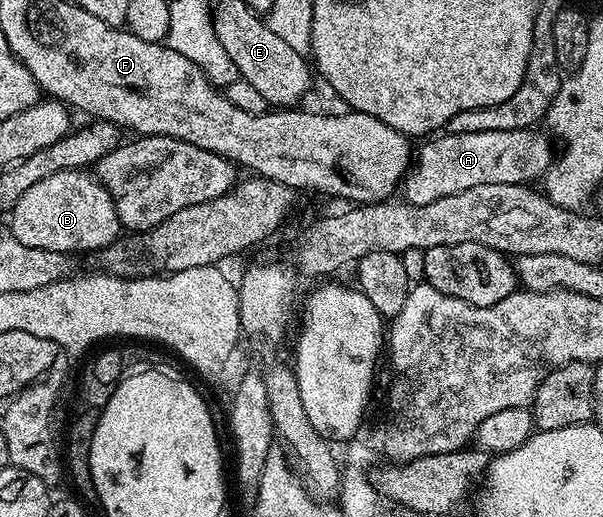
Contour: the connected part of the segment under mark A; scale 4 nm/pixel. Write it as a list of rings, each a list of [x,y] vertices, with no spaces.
[[[532,128],[507,132],[440,133],[424,141],[427,143],[420,150],[418,147],[413,165],[401,183],[402,197],[420,206],[441,200],[441,196],[453,196],[453,192],[465,192],[465,188],[477,184],[534,183],[534,178],[535,181],[542,179],[553,161],[552,139],[537,131]]]

